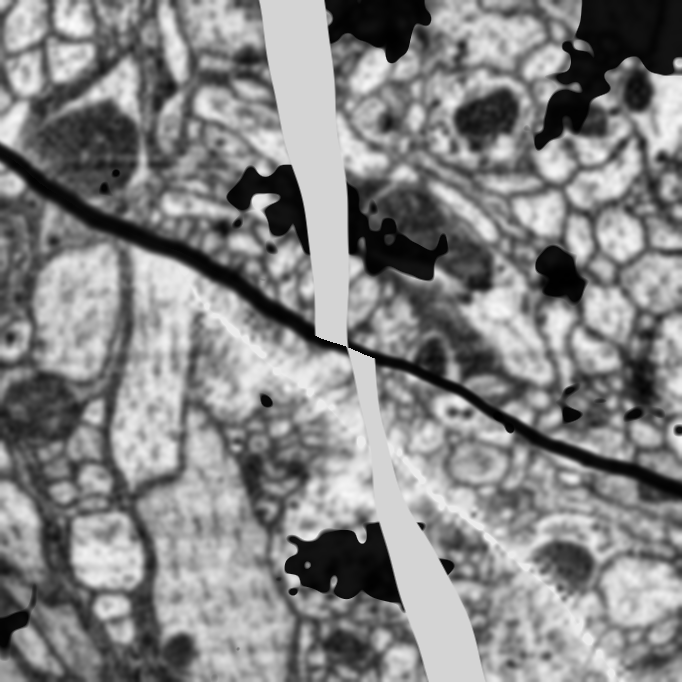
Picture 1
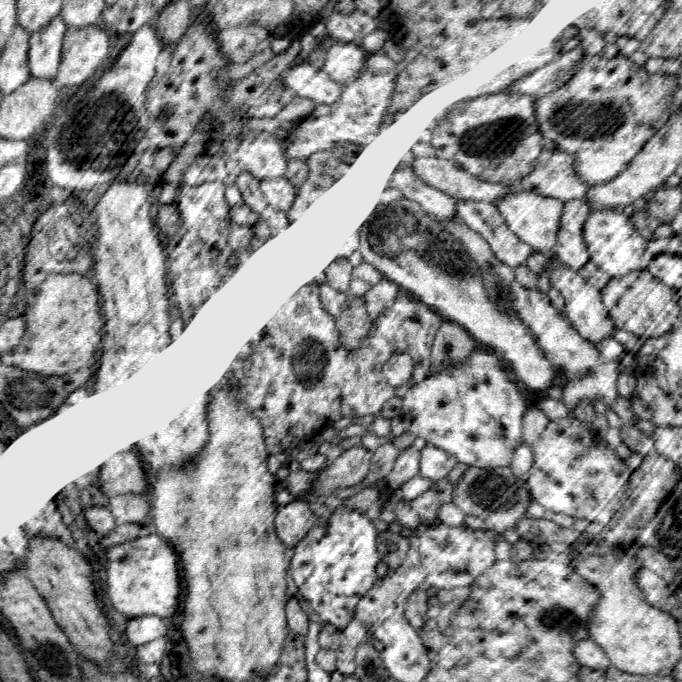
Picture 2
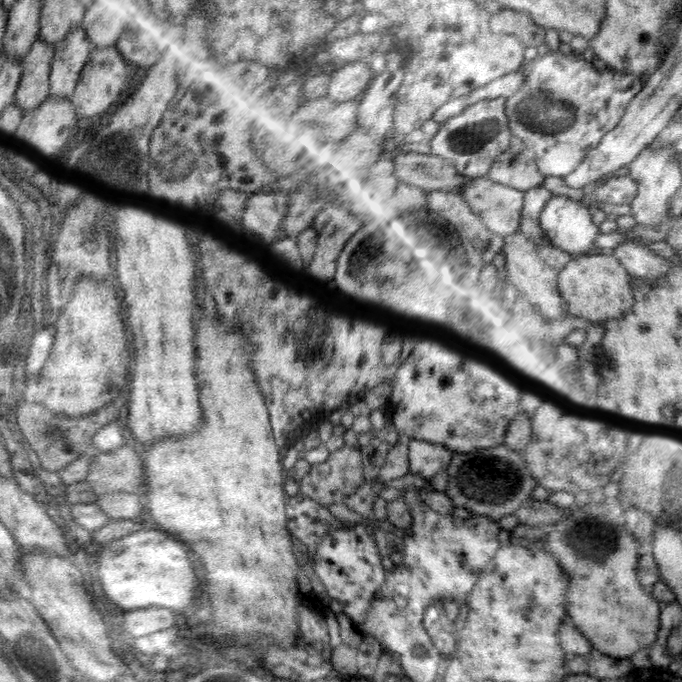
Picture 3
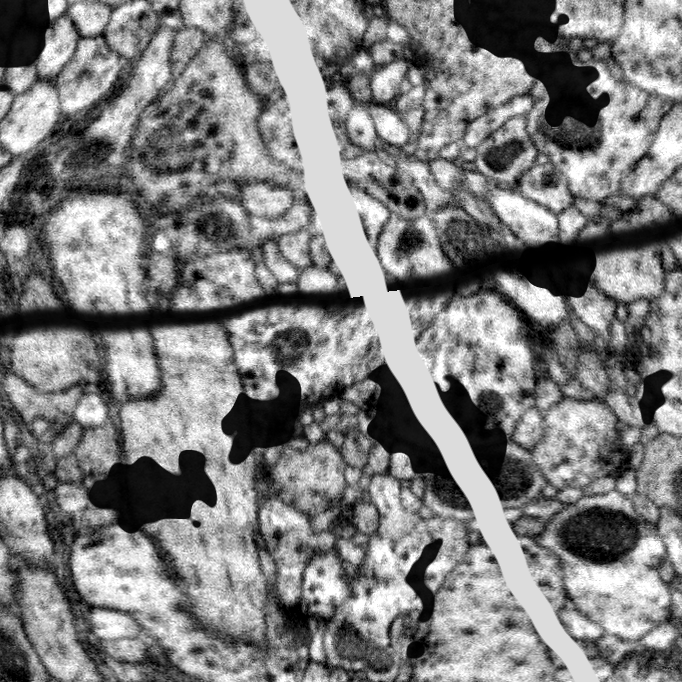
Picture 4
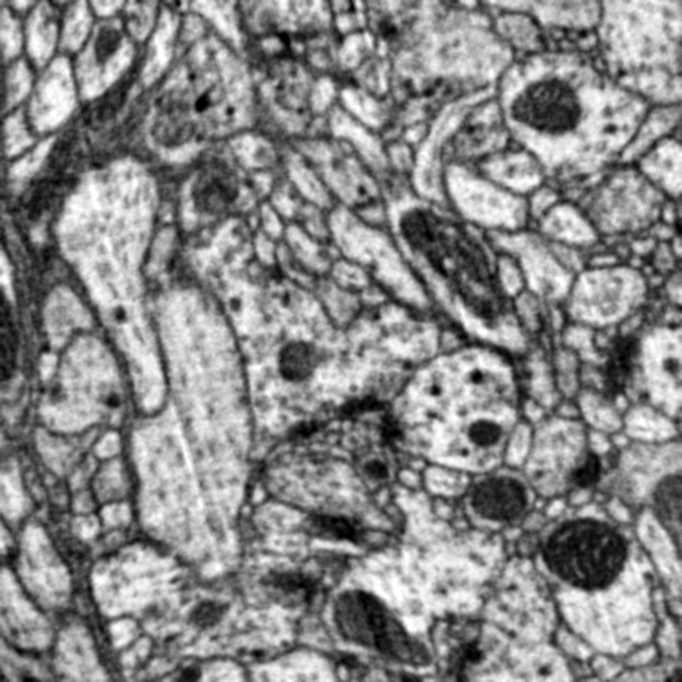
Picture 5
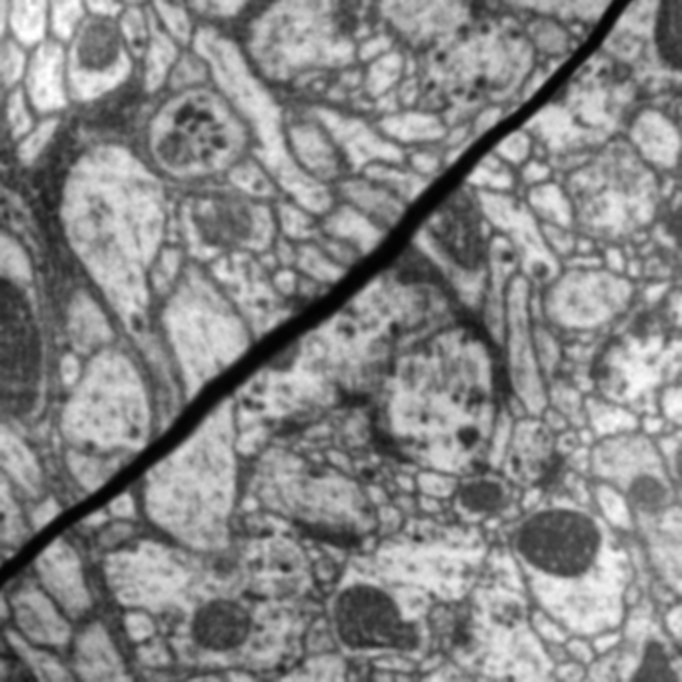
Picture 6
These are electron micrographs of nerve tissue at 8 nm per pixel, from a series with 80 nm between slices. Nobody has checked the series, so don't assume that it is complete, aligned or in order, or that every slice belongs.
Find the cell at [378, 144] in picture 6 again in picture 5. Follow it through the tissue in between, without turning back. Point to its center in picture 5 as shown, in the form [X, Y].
[369, 147]

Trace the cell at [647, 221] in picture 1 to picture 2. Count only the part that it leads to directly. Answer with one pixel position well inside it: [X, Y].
[674, 271]

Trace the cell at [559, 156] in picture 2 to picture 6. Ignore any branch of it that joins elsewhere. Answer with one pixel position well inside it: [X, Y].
[512, 144]

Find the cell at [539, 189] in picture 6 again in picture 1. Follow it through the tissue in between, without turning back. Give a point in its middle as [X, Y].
[618, 234]

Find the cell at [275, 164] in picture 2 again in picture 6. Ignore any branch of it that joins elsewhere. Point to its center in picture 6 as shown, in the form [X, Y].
[249, 178]

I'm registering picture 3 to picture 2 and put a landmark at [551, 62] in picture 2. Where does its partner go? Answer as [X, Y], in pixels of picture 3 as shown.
[522, 61]

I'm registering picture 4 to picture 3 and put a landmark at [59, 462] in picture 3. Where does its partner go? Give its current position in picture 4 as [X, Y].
[45, 426]

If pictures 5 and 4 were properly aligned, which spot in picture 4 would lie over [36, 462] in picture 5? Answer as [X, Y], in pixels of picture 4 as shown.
[23, 430]

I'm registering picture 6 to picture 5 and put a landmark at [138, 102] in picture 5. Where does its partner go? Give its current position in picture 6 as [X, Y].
[135, 113]

